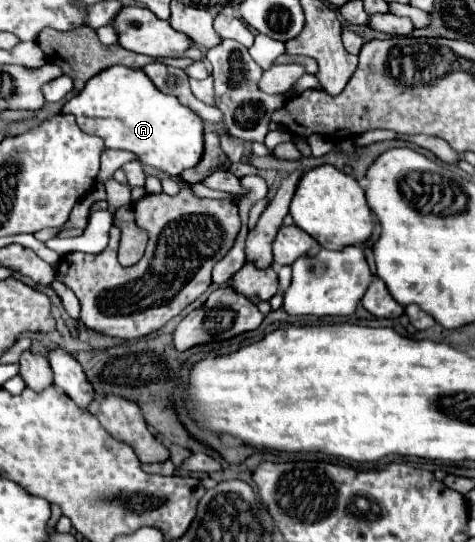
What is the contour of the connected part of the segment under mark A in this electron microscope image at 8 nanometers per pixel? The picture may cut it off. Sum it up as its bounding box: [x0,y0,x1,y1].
[61,67,203,175]

